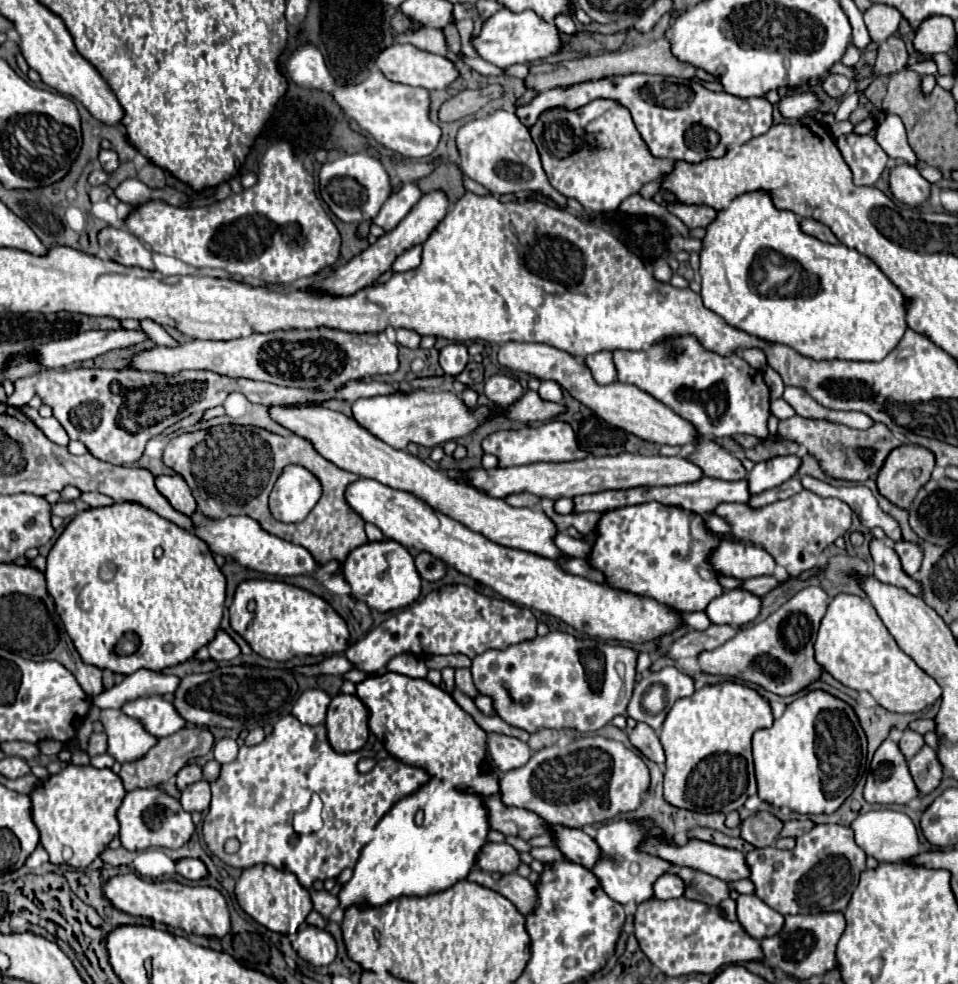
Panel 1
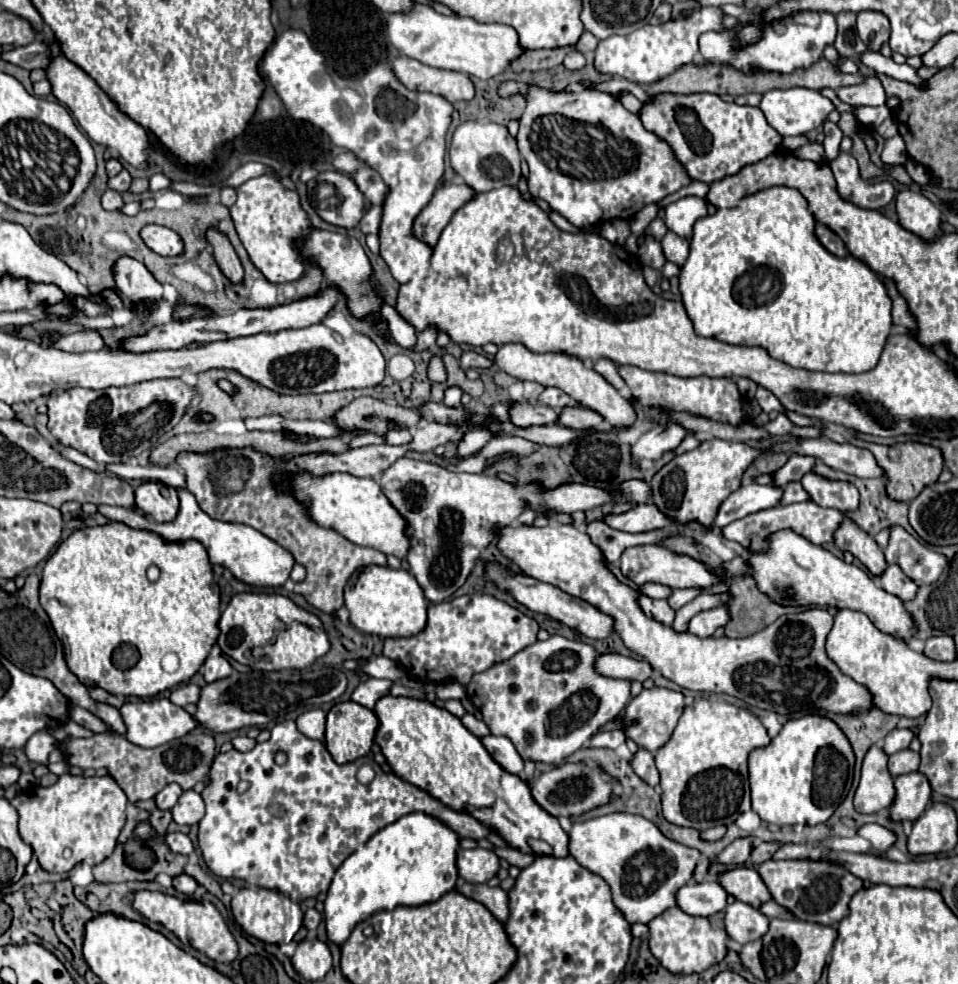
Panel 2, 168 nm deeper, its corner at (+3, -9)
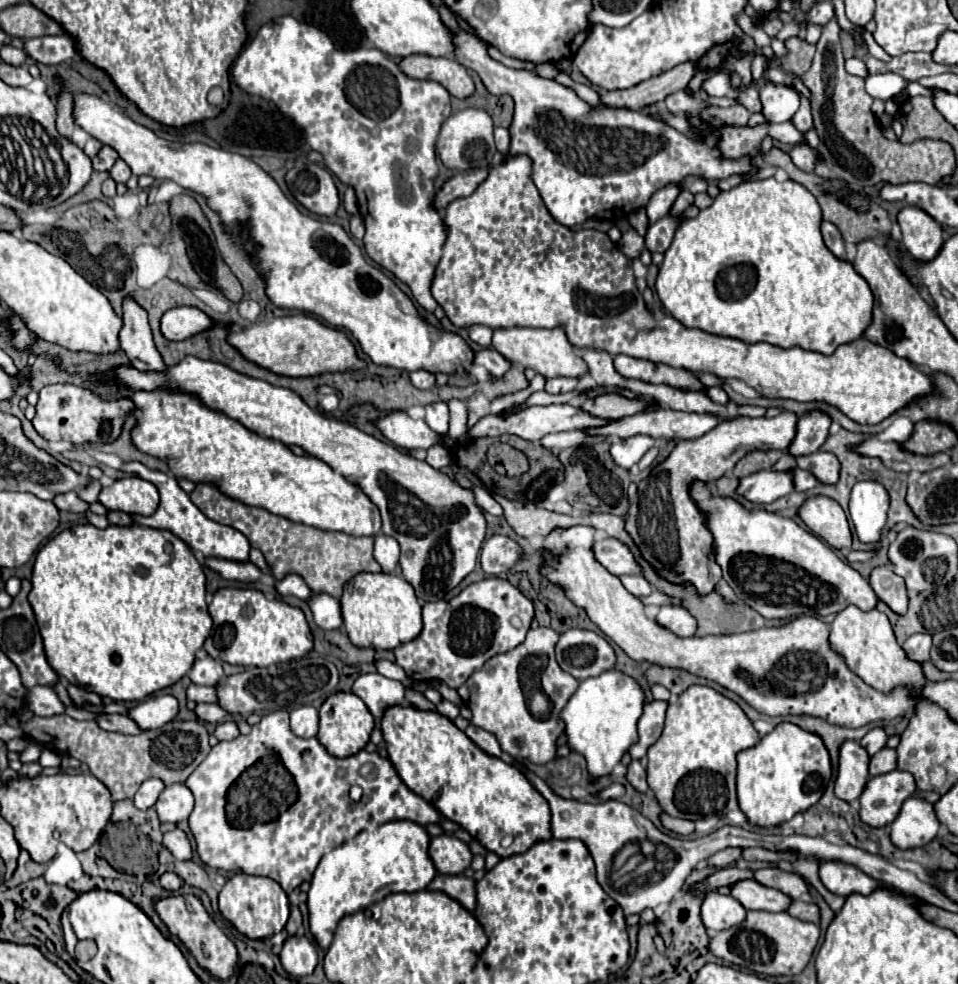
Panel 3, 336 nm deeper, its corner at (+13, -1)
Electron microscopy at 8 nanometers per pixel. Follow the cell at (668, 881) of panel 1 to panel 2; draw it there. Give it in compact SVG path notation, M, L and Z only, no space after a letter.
M703 881L703 883L687 883L675 893L675 903L681 911L689 915L707 915L725 909L727 893L717 881Z

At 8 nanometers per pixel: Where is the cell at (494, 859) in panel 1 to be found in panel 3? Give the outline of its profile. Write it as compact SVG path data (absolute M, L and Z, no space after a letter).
M437 835L437 837L431 837L429 857L437 873L459 875L469 867L469 859L473 855L463 841L449 835Z

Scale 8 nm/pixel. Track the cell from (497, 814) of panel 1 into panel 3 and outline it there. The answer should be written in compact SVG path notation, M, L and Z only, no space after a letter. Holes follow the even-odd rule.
M271 711L263 715L263 719L253 725L249 735L239 735L231 741L219 741L205 761L189 775L185 783L195 795L195 807L189 815L189 827L197 841L199 857L205 865L223 871L243 871L249 875L265 875L275 879L285 893L297 889L303 881L313 877L313 871L319 859L329 853L333 847L345 843L345 839L353 839L353 835L361 833L371 825L383 825L389 821L413 821L419 825L439 823L441 815L437 809L413 793L397 769L387 757L379 753L359 751L353 757L337 759L327 753L319 741L303 739L291 733L289 729L289 713L287 711ZM267 751L275 751L281 757L281 763L295 777L299 799L295 805L279 815L275 821L253 825L251 829L235 829L229 825L225 817L225 795L231 783L257 759L261 759ZM363 763L373 763L377 775L373 779L365 779L359 775L359 767ZM339 767L347 769L347 777L339 779L335 771ZM359 785L363 789L365 801L351 801L349 787Z

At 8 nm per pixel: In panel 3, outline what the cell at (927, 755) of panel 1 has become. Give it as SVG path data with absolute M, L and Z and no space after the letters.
M891 771L879 777L871 777L859 797L859 817L869 827L889 825L903 801L915 793L915 779L905 771Z

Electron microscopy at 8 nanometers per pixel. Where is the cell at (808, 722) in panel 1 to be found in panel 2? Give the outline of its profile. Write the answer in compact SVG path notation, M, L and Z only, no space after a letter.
M823 715L789 719L769 745L749 753L749 787L753 811L775 825L819 825L825 823L853 783L855 753L835 721Z

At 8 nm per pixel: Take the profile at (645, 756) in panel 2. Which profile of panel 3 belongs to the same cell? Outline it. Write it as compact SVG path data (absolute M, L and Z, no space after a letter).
M631 761L629 769L627 769L627 781L639 791L639 793L645 793L649 787L647 787L647 771L645 767L641 765L641 761Z

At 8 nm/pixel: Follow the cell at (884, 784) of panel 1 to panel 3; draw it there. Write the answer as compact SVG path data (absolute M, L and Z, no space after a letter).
M845 741L839 747L839 769L837 769L837 779L835 779L835 797L843 801L855 801L867 779L869 779L869 755L867 751L855 743L855 741Z

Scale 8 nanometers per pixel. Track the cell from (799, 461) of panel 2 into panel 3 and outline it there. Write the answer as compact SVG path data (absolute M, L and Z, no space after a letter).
M809 411L799 417L797 437L793 439L789 453L791 455L809 455L815 453L827 439L831 427L831 417L821 411Z

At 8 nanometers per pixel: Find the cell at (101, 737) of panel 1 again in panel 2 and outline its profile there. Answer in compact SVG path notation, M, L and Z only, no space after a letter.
M195 729L171 743L165 743L155 749L143 749L129 743L123 735L93 735L89 739L73 739L65 743L65 753L69 765L77 765L83 769L107 767L109 775L119 783L131 803L155 797L165 785L179 783L185 791L193 789L197 783L205 779L209 767L215 757L215 739L211 733Z

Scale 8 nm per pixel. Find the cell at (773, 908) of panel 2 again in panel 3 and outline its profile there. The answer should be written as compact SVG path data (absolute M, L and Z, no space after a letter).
M795 899L787 913L797 919L803 919L803 921L813 921L813 923L819 921L819 907L815 903L807 903L801 899Z

